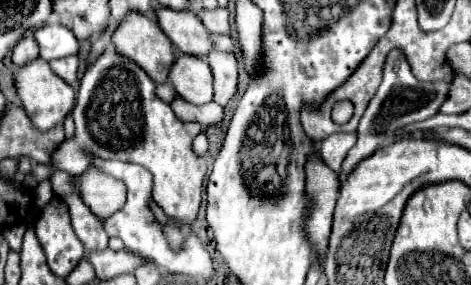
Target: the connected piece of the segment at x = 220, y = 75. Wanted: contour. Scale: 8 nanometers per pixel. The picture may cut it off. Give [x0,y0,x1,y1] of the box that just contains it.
[204,50,238,106]

